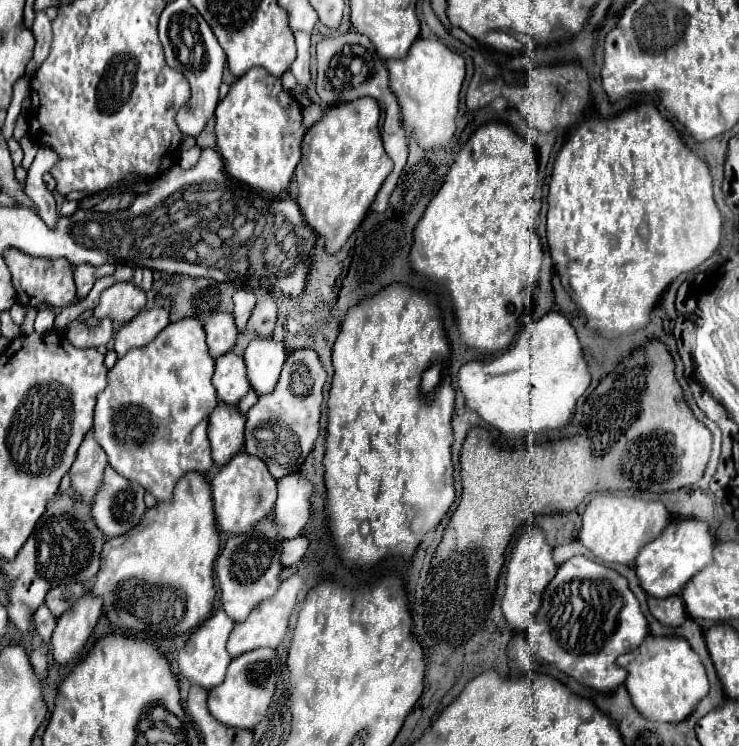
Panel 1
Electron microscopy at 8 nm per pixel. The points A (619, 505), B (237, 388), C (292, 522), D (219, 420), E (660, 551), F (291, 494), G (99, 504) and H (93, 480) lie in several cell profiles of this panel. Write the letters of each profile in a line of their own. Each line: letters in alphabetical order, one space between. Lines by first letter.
A
B
C F
D
E
G
H

